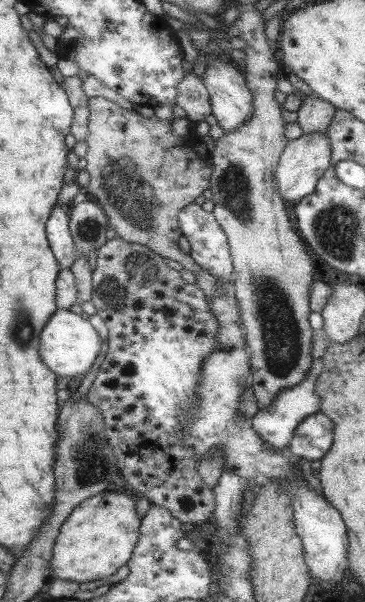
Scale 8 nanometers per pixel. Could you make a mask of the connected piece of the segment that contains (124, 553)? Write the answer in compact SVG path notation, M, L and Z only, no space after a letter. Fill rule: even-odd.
M108 490L85 498L59 528L51 558L51 578L90 582L96 578L107 578L120 566L129 562L139 542L140 518L134 502L120 494L120 490Z

